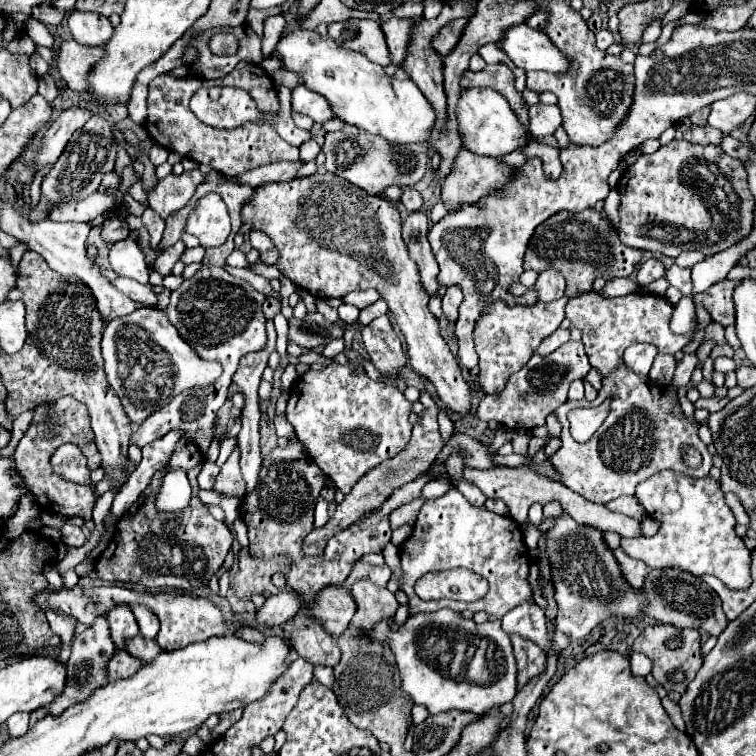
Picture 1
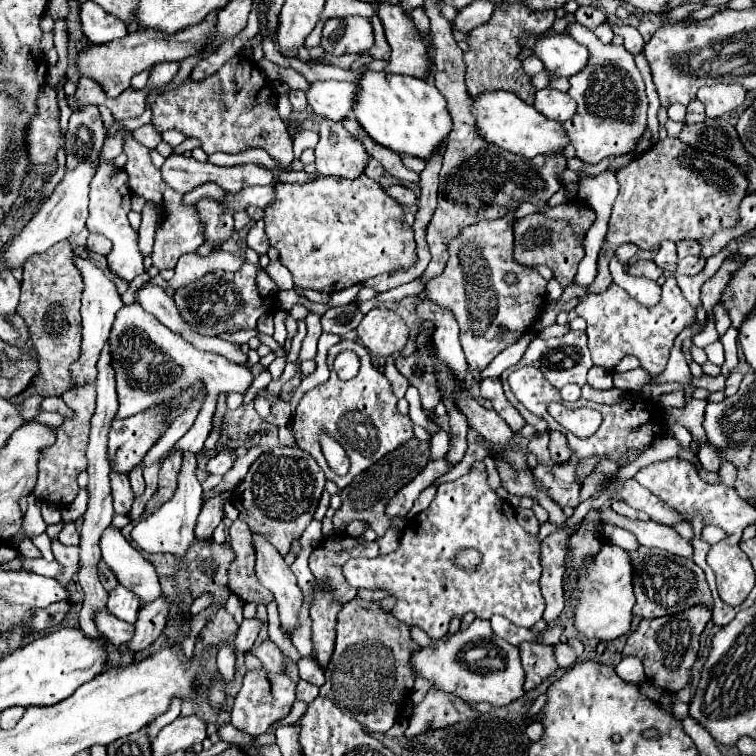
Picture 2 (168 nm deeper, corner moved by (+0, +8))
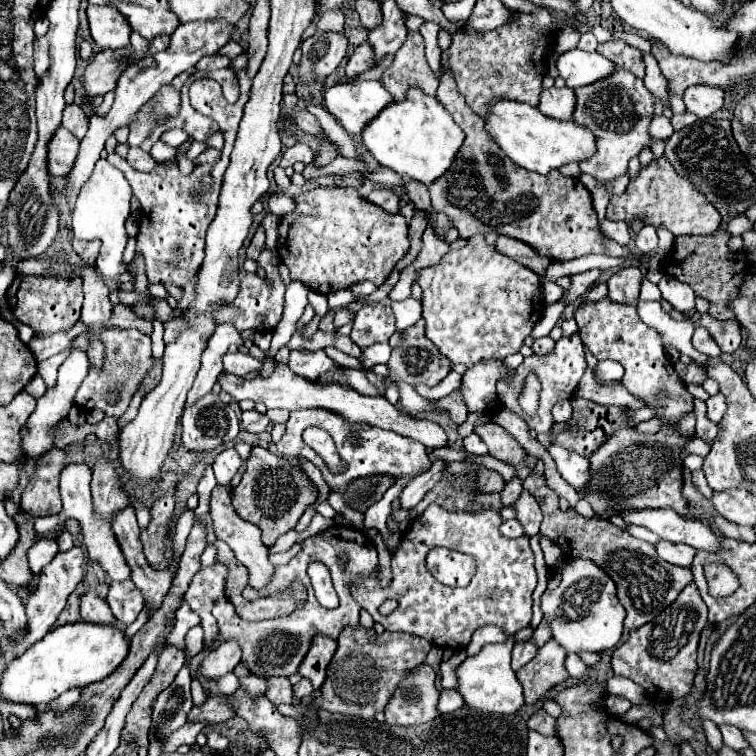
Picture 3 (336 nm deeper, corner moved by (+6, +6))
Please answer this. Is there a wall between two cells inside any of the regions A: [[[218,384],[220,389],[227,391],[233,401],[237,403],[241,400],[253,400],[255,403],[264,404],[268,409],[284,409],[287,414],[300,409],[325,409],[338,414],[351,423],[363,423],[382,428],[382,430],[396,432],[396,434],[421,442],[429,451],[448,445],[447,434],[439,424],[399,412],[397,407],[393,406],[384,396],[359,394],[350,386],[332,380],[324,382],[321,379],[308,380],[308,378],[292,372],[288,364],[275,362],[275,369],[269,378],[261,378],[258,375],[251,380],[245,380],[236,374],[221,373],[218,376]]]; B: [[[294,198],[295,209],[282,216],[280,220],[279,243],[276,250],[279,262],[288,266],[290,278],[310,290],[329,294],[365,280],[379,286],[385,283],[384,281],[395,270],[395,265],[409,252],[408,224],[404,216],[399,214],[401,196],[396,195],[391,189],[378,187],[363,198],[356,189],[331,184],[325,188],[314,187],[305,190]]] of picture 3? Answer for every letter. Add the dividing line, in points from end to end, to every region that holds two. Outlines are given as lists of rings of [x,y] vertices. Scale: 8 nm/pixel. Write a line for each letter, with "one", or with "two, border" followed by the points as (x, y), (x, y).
A: one
B: two, border (364, 200), (380, 206), (389, 213), (398, 213)

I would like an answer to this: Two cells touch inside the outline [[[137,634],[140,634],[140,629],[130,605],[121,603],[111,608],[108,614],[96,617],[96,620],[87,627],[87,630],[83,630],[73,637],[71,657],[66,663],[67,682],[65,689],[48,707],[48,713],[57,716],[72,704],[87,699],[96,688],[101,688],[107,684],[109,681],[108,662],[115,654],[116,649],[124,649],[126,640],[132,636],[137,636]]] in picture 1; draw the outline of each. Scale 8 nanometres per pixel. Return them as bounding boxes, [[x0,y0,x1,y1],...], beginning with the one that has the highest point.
[[106,604,140,649],[48,615,116,716]]

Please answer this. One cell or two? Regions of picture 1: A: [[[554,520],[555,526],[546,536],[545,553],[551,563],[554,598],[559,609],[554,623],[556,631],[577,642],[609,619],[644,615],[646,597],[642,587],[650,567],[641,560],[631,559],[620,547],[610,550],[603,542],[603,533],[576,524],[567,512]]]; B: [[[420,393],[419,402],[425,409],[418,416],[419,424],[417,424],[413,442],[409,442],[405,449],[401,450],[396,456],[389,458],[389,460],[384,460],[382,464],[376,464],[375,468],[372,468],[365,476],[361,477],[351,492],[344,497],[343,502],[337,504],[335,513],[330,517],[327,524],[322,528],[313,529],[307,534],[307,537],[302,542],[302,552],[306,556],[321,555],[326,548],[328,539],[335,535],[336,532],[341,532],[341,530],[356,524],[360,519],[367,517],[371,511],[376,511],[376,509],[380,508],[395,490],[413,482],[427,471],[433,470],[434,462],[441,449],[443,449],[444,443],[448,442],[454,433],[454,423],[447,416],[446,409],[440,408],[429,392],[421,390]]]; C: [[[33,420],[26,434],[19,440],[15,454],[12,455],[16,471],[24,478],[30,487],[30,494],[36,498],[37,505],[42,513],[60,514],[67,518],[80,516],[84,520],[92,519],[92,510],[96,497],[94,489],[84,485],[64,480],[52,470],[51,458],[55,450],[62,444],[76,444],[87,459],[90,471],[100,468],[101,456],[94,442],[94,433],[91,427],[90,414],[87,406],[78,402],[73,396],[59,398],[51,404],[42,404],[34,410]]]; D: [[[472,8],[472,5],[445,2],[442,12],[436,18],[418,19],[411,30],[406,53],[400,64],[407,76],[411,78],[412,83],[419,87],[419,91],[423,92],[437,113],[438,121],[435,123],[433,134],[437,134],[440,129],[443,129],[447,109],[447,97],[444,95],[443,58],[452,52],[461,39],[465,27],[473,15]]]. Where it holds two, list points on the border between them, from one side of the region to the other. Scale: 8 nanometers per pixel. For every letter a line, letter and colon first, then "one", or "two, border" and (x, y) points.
A: two, border (612, 550), (622, 577), (636, 590), (638, 588), (641, 589)
B: two, border (440, 408), (437, 414), (438, 432), (444, 442)
C: one
D: two, border (469, 18), (463, 16), (453, 19), (433, 36), (431, 44), (443, 57)

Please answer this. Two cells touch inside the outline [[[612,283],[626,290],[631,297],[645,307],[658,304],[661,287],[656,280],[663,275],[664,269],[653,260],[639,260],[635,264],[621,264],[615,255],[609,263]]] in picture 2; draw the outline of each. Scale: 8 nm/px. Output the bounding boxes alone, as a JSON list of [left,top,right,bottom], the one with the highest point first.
[[609,255,661,307],[626,260,664,281]]

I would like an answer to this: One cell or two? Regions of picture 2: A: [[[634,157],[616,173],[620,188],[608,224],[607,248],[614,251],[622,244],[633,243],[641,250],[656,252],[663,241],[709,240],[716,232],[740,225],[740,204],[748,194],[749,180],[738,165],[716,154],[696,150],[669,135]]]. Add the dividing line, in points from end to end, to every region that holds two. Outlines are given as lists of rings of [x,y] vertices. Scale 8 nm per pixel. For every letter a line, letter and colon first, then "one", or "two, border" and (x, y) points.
A: one

